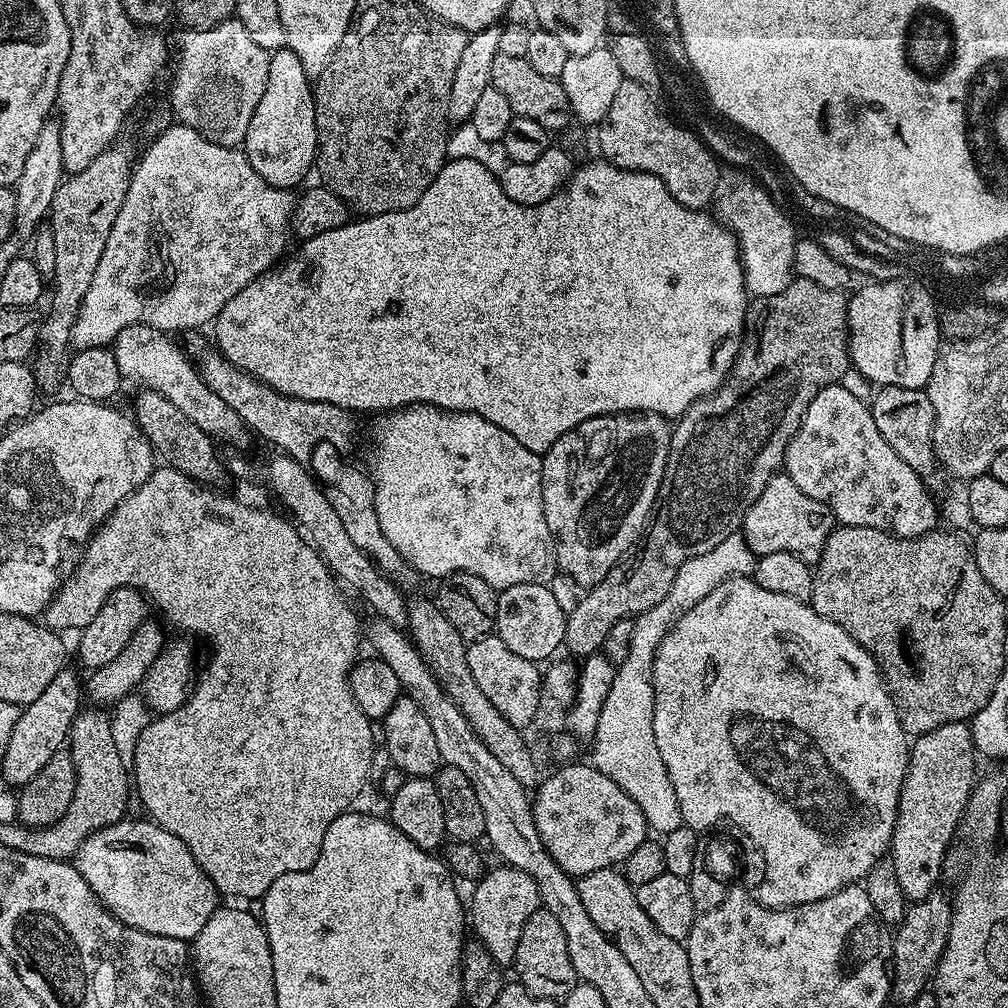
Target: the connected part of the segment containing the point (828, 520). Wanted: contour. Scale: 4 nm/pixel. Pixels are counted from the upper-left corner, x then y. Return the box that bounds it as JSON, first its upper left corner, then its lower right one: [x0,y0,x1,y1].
[742,474,834,562]

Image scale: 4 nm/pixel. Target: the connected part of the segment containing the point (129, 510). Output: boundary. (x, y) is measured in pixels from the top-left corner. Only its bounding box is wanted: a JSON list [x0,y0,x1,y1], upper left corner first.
[42,466,374,901]

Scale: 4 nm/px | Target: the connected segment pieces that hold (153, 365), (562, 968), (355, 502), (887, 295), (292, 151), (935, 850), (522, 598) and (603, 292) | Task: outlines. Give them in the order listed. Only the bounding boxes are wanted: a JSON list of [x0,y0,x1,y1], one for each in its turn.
[[111,324,246,440],[514,907,578,1001],[310,442,418,590],[848,282,942,389],[242,46,317,190],[890,720,978,902],[495,584,566,662],[214,158,750,454]]

